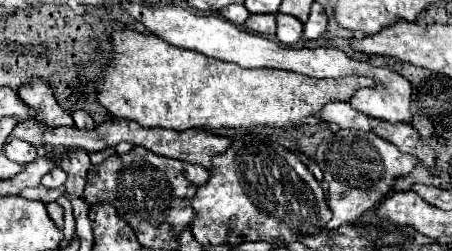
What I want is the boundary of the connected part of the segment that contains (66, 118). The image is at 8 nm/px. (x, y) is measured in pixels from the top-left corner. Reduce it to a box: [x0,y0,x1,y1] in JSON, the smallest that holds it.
[18,79,74,127]

